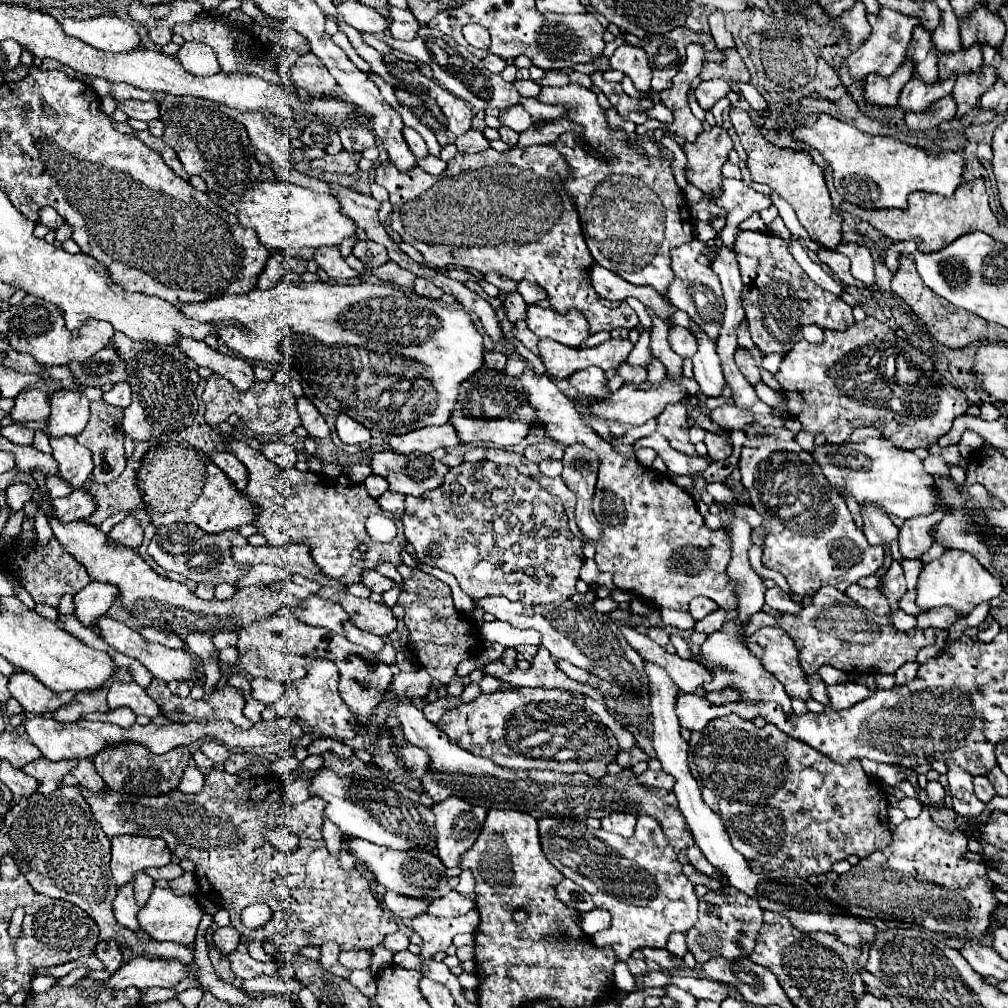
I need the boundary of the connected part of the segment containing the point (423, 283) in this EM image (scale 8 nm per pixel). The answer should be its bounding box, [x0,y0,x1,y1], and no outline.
[413,278,443,298]

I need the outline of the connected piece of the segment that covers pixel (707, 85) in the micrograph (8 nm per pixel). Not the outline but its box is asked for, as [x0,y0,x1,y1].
[695,80,729,112]

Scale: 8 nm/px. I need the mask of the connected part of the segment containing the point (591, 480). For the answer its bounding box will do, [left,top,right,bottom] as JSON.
[561,444,599,516]

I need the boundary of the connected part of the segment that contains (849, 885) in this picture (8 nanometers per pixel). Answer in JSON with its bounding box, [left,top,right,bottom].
[817,806,1003,940]

